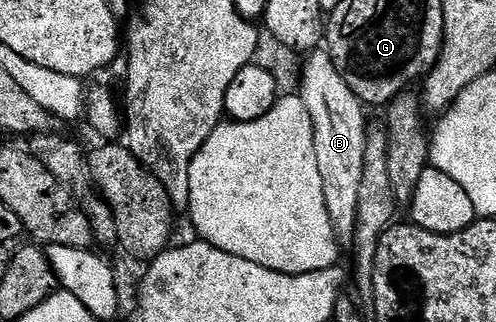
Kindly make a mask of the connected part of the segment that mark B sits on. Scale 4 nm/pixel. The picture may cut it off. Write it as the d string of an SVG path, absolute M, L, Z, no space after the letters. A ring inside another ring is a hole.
M315 48L309 51L305 58L300 97L312 120L316 168L320 168L320 181L324 183L324 204L328 208L328 220L332 220L334 235L339 243L350 244L353 243L356 232L360 180L364 178L367 111L364 109L364 103L352 92L352 88L348 88L344 76L330 58L329 50Z

